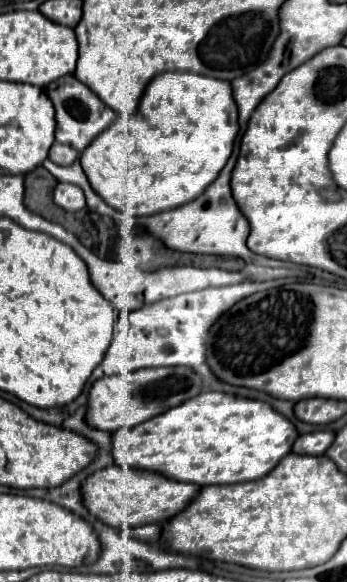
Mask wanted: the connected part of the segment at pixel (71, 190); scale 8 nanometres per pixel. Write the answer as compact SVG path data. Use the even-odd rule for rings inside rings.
M57 184L53 190L53 202L63 210L83 210L85 196L83 190L75 184Z

